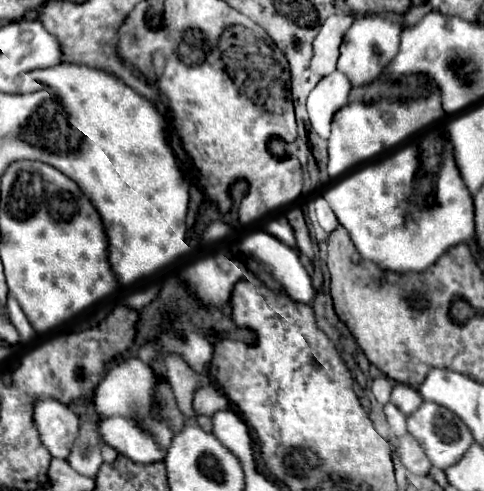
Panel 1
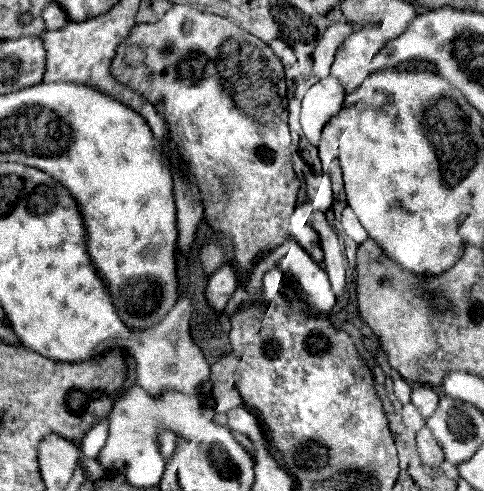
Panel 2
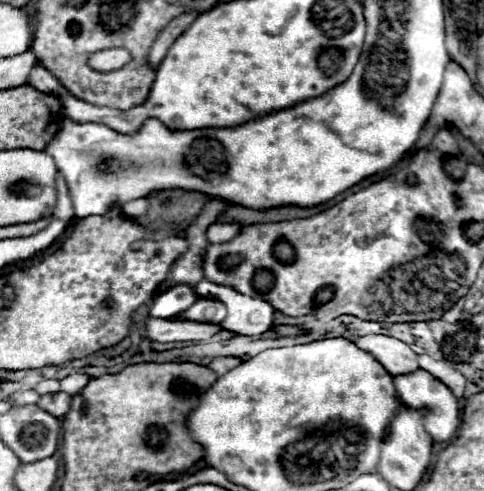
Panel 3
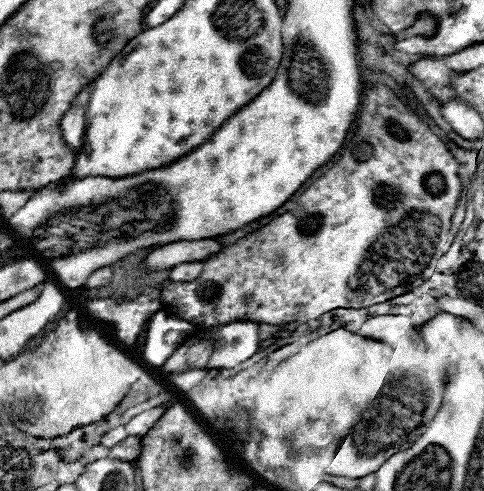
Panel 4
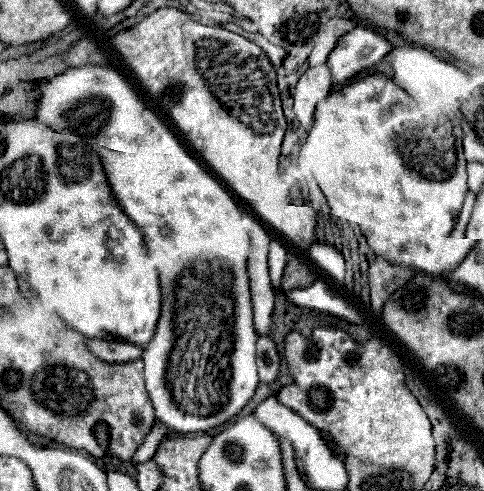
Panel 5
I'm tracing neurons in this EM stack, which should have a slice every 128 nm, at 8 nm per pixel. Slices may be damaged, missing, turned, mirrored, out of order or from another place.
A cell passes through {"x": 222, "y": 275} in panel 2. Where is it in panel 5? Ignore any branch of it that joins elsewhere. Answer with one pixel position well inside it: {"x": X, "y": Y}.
{"x": 278, "y": 255}

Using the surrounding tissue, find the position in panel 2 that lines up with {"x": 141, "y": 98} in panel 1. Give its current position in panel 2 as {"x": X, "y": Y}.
{"x": 136, "y": 112}

